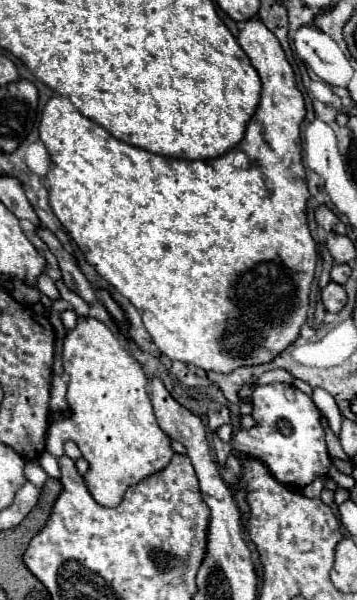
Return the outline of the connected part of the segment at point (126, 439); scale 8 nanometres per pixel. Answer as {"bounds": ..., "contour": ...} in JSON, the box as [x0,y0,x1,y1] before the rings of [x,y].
{"bounds":[47,317,173,507],"contour":[[[79,317],[79,323],[73,331],[67,333],[63,345],[63,367],[69,373],[69,391],[67,401],[71,415],[51,423],[47,435],[59,435],[63,441],[75,441],[83,451],[83,457],[89,461],[89,473],[85,475],[85,483],[93,495],[93,499],[103,507],[115,507],[123,499],[127,487],[139,483],[141,479],[159,473],[165,469],[173,457],[171,437],[163,433],[157,425],[149,393],[147,393],[147,377],[137,363],[137,359],[125,351],[119,339],[105,327],[101,321],[93,317]]]}

